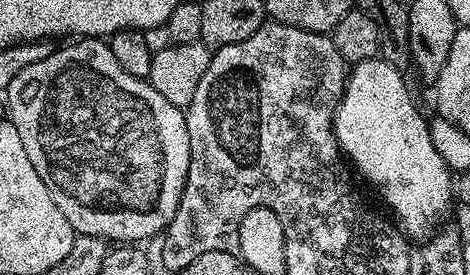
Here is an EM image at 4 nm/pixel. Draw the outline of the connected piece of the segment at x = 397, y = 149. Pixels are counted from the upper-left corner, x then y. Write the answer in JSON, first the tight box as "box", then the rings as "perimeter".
{"box":[334,59,454,239],"perimeter":[[[383,59],[355,62],[344,97],[340,101],[340,108],[336,110],[334,132],[339,148],[345,154],[348,152],[347,160],[355,161],[361,175],[370,184],[380,188],[385,203],[392,208],[393,215],[400,220],[399,228],[409,238],[424,239],[441,224],[440,216],[447,211],[448,204],[453,204],[454,177],[442,155],[438,155],[438,151],[434,151],[434,145],[430,143],[426,117],[416,110],[416,105],[412,102],[412,93],[404,82],[404,76],[405,74],[395,65]]]}

